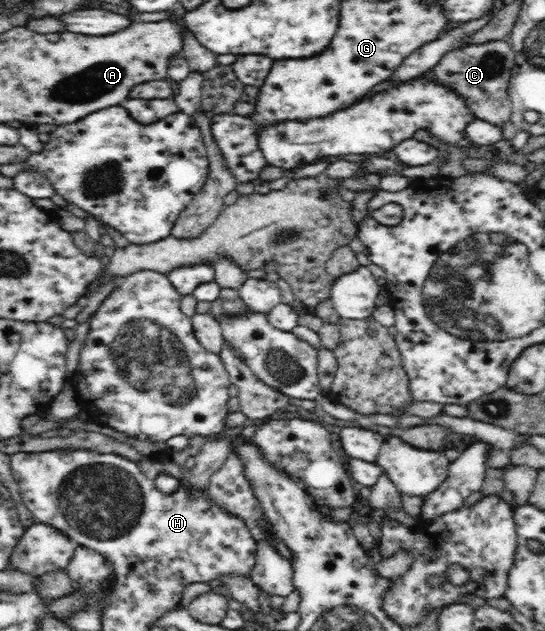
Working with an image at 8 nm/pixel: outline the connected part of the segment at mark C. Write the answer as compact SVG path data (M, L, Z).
M508 39L491 40L483 43L464 45L447 52L440 62L421 76L428 77L464 97L474 118L502 127L511 121L512 102L509 83L515 65L514 50Z

